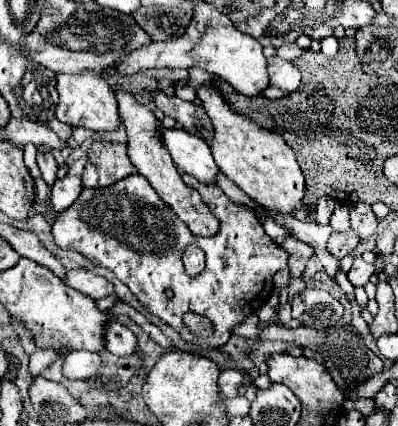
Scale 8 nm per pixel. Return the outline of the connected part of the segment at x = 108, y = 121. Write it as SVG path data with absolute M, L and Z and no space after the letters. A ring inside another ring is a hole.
M80 72L80 74L56 74L56 90L58 90L58 108L56 118L70 126L82 126L96 132L112 132L118 128L118 102L114 98L114 90L106 82L104 76L96 76L96 72Z

